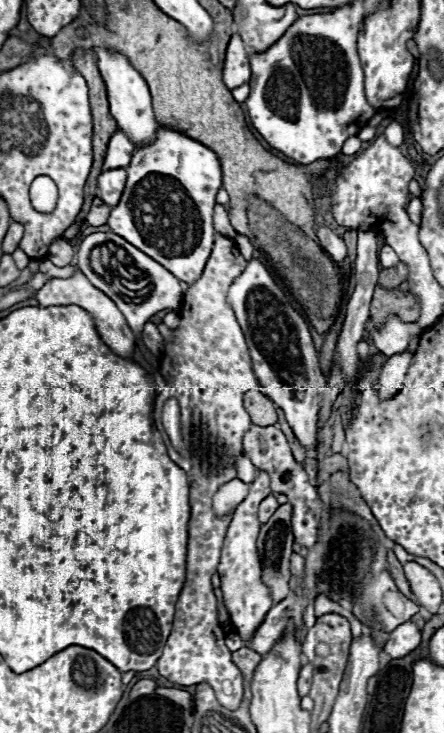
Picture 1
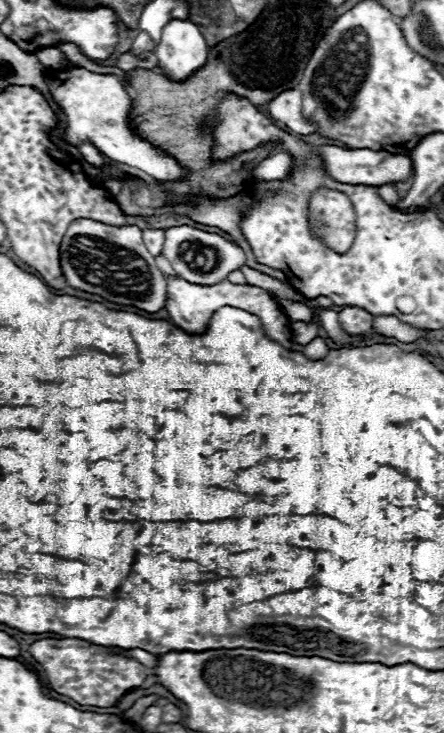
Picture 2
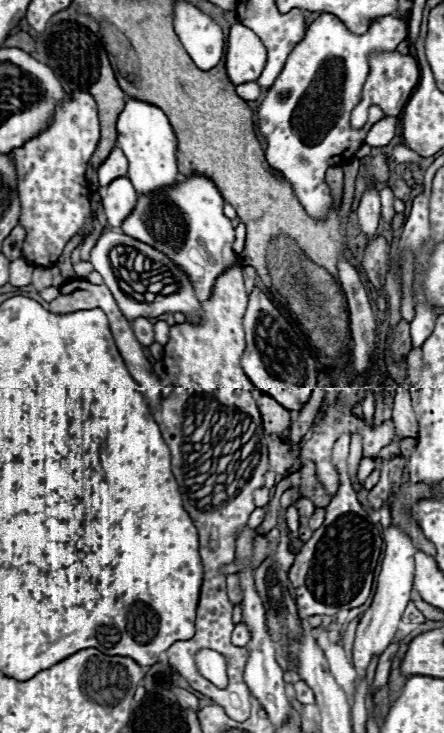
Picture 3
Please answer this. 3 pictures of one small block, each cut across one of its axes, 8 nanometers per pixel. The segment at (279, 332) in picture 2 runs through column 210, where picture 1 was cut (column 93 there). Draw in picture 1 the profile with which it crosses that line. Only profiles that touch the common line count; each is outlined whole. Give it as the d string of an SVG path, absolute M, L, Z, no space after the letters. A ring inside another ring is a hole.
M82 272L74 274L72 278L52 278L52 280L48 280L36 292L36 300L40 302L40 306L70 306L70 304L76 304L76 306L84 308L86 312L90 312L94 316L98 334L104 340L104 344L110 346L110 350L114 354L132 360L132 354L134 354L134 334L132 334L132 330L128 328L128 324L126 324L124 316L120 314L118 306L102 290L92 286L90 280Z

